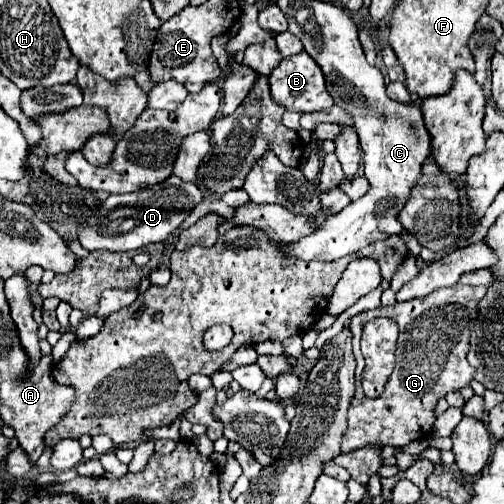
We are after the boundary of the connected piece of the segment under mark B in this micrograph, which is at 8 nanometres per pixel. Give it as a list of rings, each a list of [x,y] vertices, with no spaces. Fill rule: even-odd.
[[[303,50],[295,56],[283,58],[281,64],[271,72],[269,76],[269,86],[275,102],[285,106],[287,110],[301,110],[301,112],[313,112],[313,110],[323,110],[333,106],[333,98],[325,88],[325,76],[319,64]]]

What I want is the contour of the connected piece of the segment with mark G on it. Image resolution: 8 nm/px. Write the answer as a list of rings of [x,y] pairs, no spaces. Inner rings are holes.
[[[455,284],[447,288],[439,288],[427,296],[413,298],[407,302],[397,302],[393,306],[379,306],[377,310],[361,312],[351,318],[349,330],[353,334],[353,354],[355,354],[355,396],[351,400],[349,408],[349,428],[343,436],[341,450],[357,450],[363,448],[371,442],[379,442],[383,446],[405,446],[413,440],[425,440],[431,434],[433,422],[435,422],[435,406],[437,402],[451,390],[461,390],[475,378],[475,368],[467,362],[467,352],[469,352],[469,336],[471,336],[471,326],[479,318],[479,300],[485,298],[489,292],[489,286],[465,286],[465,284]],[[373,316],[389,316],[399,324],[399,346],[397,346],[397,366],[395,372],[391,374],[385,392],[369,400],[363,394],[361,384],[362,373],[365,367],[364,357],[360,348],[360,341],[363,332],[363,326],[373,318]]]

